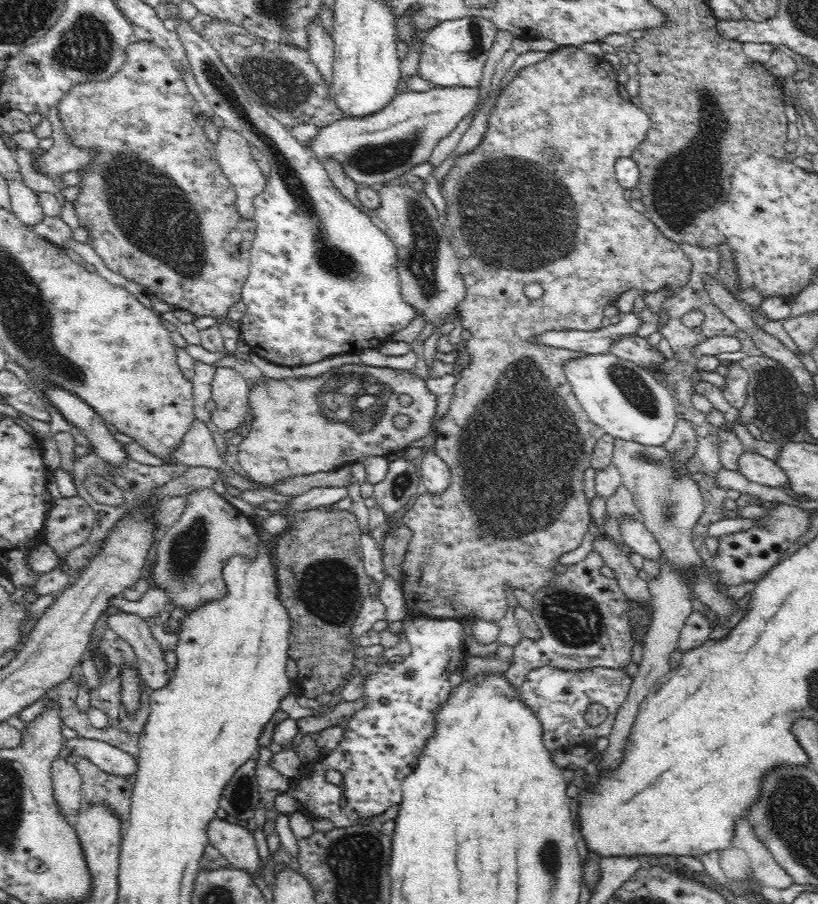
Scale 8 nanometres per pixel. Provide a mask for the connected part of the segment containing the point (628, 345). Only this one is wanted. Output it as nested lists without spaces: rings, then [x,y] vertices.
[[[636,334],[616,338],[610,345],[609,352],[650,370],[654,364],[667,361],[648,339]]]

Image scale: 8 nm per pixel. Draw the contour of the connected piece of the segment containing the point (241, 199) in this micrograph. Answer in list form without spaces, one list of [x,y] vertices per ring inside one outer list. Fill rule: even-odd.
[[[220,125],[214,157],[235,192],[235,208],[242,218],[252,218],[250,198],[265,182],[263,170],[256,166],[248,150],[248,142],[236,130]]]

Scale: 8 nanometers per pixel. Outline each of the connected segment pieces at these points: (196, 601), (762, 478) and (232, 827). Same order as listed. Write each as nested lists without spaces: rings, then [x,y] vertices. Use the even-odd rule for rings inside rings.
[[[210,487],[192,490],[188,495],[185,510],[178,516],[171,528],[162,529],[155,527],[153,534],[154,546],[150,554],[156,554],[156,562],[152,564],[151,582],[157,588],[164,590],[169,602],[174,606],[180,606],[187,612],[196,610],[205,601],[215,601],[225,594],[226,588],[223,579],[224,566],[233,558],[254,559],[259,556],[258,532],[252,525],[252,518],[244,514],[244,510],[236,509],[225,494],[217,494]]]
[[[740,454],[739,471],[751,482],[774,487],[786,487],[789,485],[787,474],[778,466],[776,461],[764,458],[760,454]]]
[[[214,819],[208,823],[209,843],[231,866],[256,876],[263,868],[256,841],[243,823],[232,819]]]

